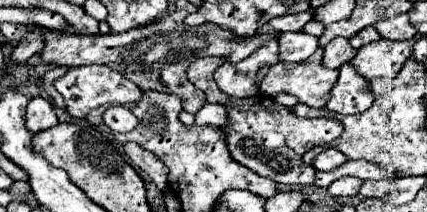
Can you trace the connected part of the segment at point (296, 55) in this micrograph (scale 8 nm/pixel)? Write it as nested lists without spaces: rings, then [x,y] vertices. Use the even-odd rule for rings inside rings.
[[[304,31],[280,33],[278,43],[280,43],[280,61],[286,63],[300,63],[318,49],[318,37],[308,35]]]

